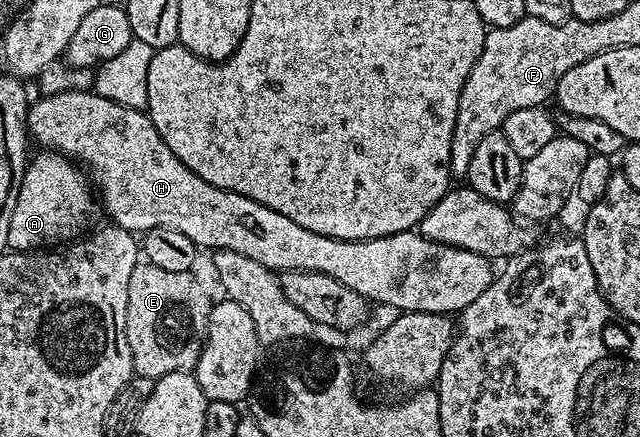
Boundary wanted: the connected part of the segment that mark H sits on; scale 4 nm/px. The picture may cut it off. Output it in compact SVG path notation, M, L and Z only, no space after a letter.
M83 89L42 95L38 99L35 105L33 102L29 106L25 128L30 128L31 135L42 144L39 146L43 150L54 150L65 157L80 159L100 194L101 208L105 212L107 209L114 216L111 217L113 224L122 229L175 229L180 231L180 235L188 235L188 239L203 250L240 251L240 255L248 255L248 259L256 259L256 263L264 263L264 267L275 271L295 269L323 273L344 283L344 287L356 291L367 302L379 301L382 305L391 305L394 311L458 315L473 301L480 299L480 295L474 295L474 263L484 263L487 258L476 251L430 241L417 231L367 241L341 241L328 235L316 235L316 231L308 231L308 227L292 223L288 215L280 215L272 211L272 207L264 207L251 197L212 187L212 183L200 179L200 175L184 167L184 163L168 151L168 143L160 139L156 127L143 110L117 105L112 99L104 99L99 93Z

